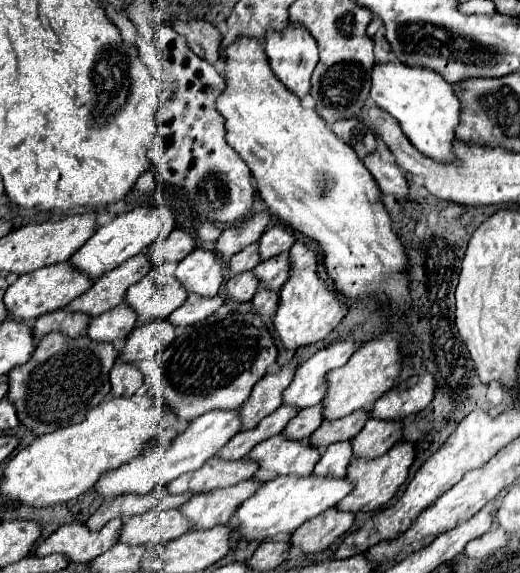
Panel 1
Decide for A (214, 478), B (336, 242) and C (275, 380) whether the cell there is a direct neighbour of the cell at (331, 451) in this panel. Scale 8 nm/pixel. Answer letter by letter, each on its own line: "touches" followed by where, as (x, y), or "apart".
A: apart
B: apart
C: apart

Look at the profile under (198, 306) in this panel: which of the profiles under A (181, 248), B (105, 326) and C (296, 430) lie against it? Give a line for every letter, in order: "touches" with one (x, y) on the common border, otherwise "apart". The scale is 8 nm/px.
A: apart
B: apart
C: apart

